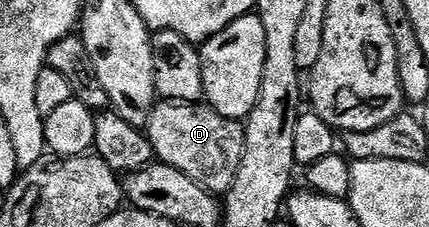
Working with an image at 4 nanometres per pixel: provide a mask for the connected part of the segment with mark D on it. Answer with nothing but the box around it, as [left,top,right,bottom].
[145,100,245,194]

